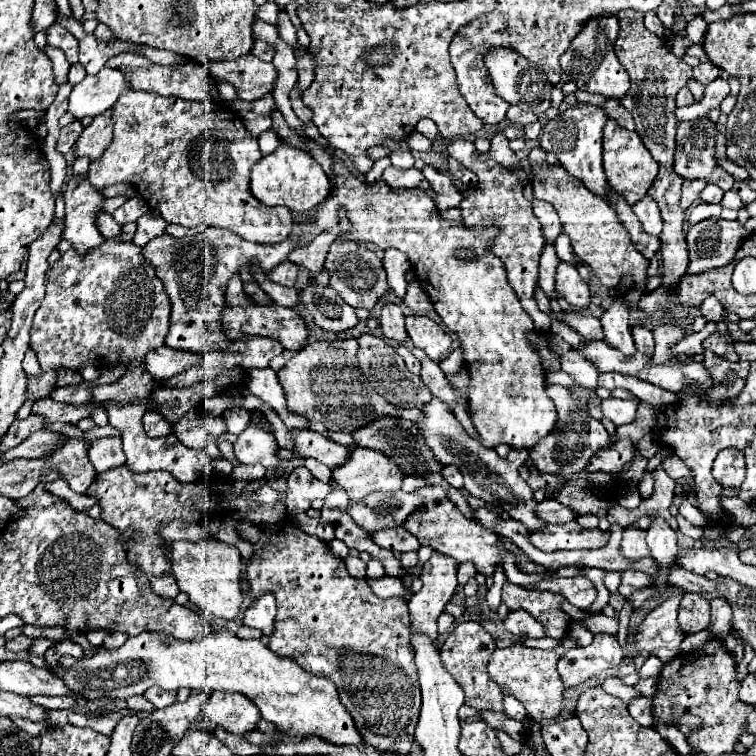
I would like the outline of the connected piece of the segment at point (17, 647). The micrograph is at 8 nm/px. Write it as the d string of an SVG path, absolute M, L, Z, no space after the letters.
M20 635L20 637L16 637L14 641L8 641L8 643L6 643L6 649L8 649L8 651L14 651L14 653L18 653L18 651L28 651L28 649L32 647L32 643L34 643L34 639L30 639L30 637L26 637L26 635Z

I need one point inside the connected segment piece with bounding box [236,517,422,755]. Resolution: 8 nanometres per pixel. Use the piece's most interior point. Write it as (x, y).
(335, 627)

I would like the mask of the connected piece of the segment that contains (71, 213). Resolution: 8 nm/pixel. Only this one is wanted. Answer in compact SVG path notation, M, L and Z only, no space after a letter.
M72 177L64 191L66 201L66 227L62 239L70 241L78 253L104 243L96 219L104 205L104 195L94 189L88 177Z

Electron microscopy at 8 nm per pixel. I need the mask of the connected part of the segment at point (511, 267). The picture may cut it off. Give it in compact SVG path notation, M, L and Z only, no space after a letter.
M456 139L448 145L446 149L448 157L454 157L456 161L460 161L464 167L468 167L470 171L476 173L478 184L475 191L462 199L460 203L460 211L462 211L462 219L464 223L486 223L486 221L498 221L502 225L500 235L498 235L498 245L494 247L496 255L504 261L506 271L508 271L508 281L510 287L514 289L514 293L518 295L522 307L526 309L526 313L532 317L534 325L538 331L548 331L550 329L550 317L546 313L542 313L534 301L534 289L538 285L538 261L540 261L540 253L544 249L544 237L542 237L542 229L540 223L536 219L536 215L532 213L532 203L524 199L522 195L522 187L530 181L528 173L524 169L508 169L492 159L488 161L480 161L478 159L478 151L474 147L472 141L468 139Z

